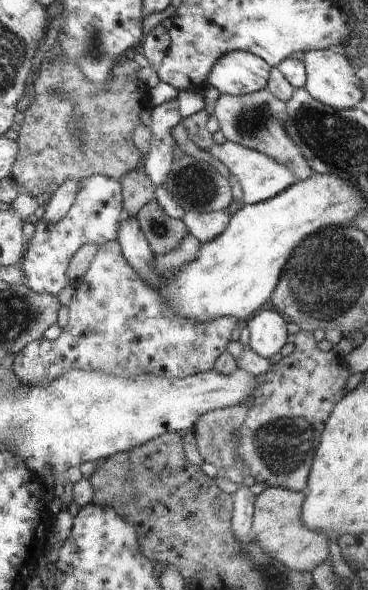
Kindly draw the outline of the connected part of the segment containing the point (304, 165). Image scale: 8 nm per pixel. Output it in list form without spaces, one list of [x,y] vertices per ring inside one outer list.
[[[265,88],[243,96],[221,94],[217,99],[213,115],[217,118],[219,130],[227,141],[241,144],[258,153],[267,155],[267,158],[289,168],[297,181],[312,177],[313,171],[306,157],[302,155],[298,145],[289,135],[287,104],[274,97]]]

